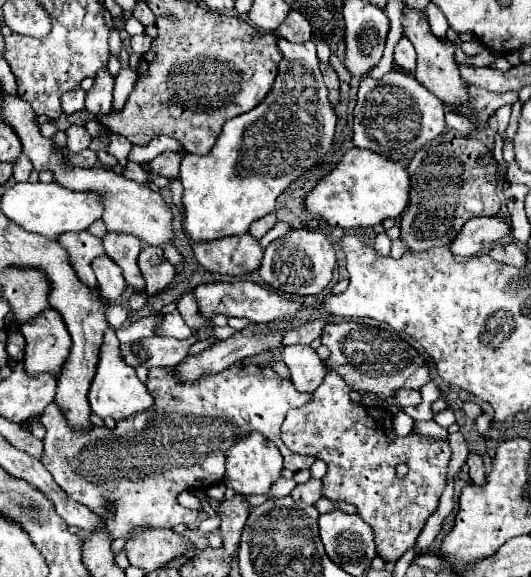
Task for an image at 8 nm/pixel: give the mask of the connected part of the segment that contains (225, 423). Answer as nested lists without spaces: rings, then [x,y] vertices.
[[[233,364],[221,374],[211,374],[201,378],[201,382],[177,382],[177,374],[173,374],[171,368],[151,368],[147,384],[149,392],[155,398],[151,410],[137,412],[117,422],[115,428],[89,424],[89,434],[77,434],[77,430],[73,430],[69,422],[65,422],[65,414],[61,414],[55,402],[51,402],[39,418],[39,422],[47,430],[43,438],[45,448],[41,456],[43,466],[51,472],[57,486],[65,490],[65,494],[69,494],[69,498],[91,508],[101,518],[105,518],[107,530],[113,540],[125,540],[125,542],[131,540],[135,528],[145,528],[145,526],[173,528],[177,524],[185,526],[193,524],[199,518],[199,514],[191,514],[191,510],[179,508],[177,494],[191,488],[205,490],[221,482],[225,478],[225,452],[237,438],[249,432],[261,432],[265,438],[275,442],[275,446],[285,458],[285,468],[293,472],[307,470],[315,462],[315,458],[311,456],[293,454],[279,438],[287,410],[307,404],[311,400],[311,394],[301,394],[289,378],[281,378],[267,366],[247,368]]]

